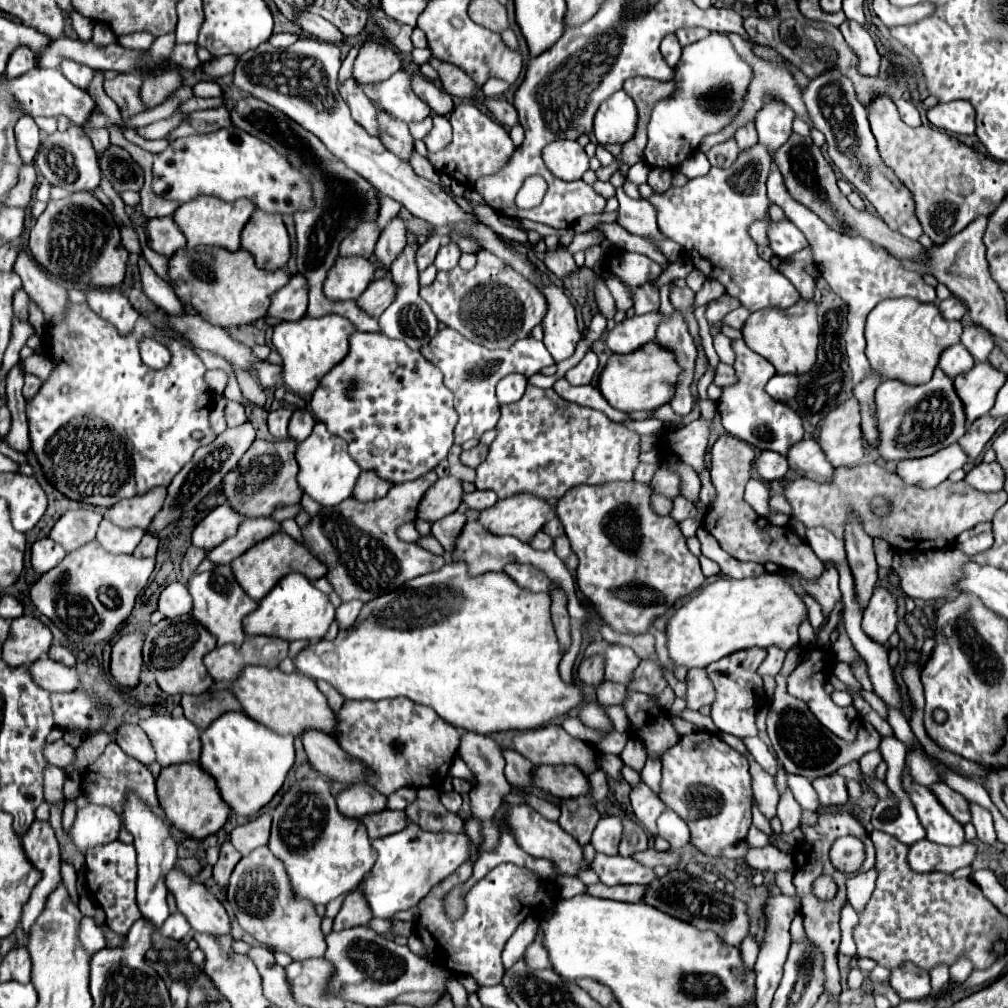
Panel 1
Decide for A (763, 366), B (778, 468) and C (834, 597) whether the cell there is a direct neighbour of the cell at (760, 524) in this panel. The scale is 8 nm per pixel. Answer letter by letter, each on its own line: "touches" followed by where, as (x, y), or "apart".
A: touches (740, 439)
B: touches (753, 467)
C: touches (802, 575)

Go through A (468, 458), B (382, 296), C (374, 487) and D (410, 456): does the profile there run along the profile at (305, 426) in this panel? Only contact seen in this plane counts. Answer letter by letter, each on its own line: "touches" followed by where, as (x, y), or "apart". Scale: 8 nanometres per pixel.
A: apart
B: apart
C: apart
D: touches (312, 413)

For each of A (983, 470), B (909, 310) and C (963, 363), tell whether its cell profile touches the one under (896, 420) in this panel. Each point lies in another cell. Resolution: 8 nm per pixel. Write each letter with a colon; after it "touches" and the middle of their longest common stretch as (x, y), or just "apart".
A: apart
B: touches (911, 384)
C: touches (944, 373)

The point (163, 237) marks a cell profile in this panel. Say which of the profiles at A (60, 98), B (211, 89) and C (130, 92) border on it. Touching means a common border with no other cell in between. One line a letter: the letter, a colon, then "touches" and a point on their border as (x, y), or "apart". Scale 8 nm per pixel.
A: apart
B: apart
C: apart

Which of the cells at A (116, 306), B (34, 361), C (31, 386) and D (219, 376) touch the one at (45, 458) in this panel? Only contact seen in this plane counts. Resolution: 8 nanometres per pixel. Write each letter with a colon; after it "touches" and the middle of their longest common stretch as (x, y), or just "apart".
A: touches (111, 324)
B: touches (52, 369)
C: touches (36, 393)
D: touches (206, 383)

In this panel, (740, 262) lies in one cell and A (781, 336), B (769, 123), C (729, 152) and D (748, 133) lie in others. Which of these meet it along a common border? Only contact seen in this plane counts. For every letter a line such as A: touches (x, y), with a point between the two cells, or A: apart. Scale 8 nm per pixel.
A: touches (776, 307)
B: touches (767, 147)
C: touches (731, 164)
D: touches (750, 147)

